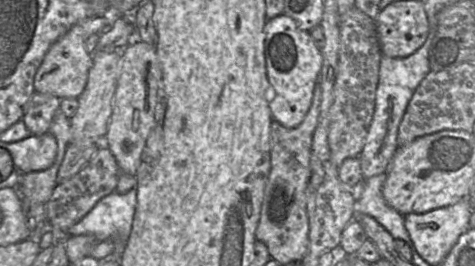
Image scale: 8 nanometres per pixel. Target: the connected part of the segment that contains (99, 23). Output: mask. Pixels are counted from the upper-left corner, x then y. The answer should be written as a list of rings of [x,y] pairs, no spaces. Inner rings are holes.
[[[93,16],[74,25],[64,36],[56,41],[46,53],[34,78],[35,92],[50,94],[60,100],[78,99],[84,91],[93,57],[85,49],[85,40],[91,34],[102,34],[108,18]]]

